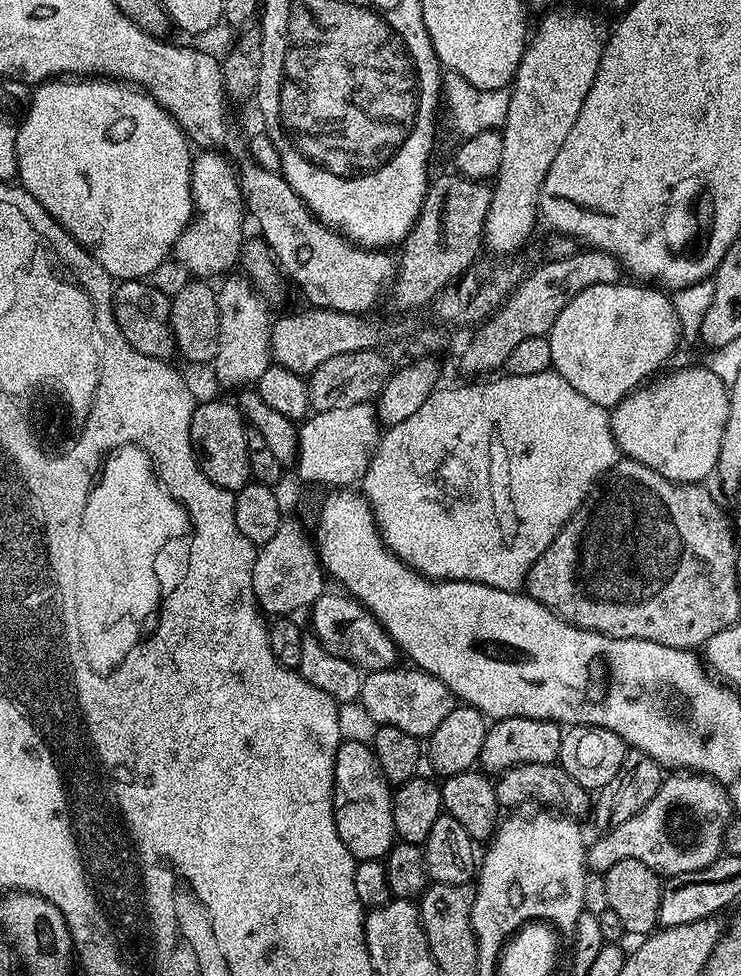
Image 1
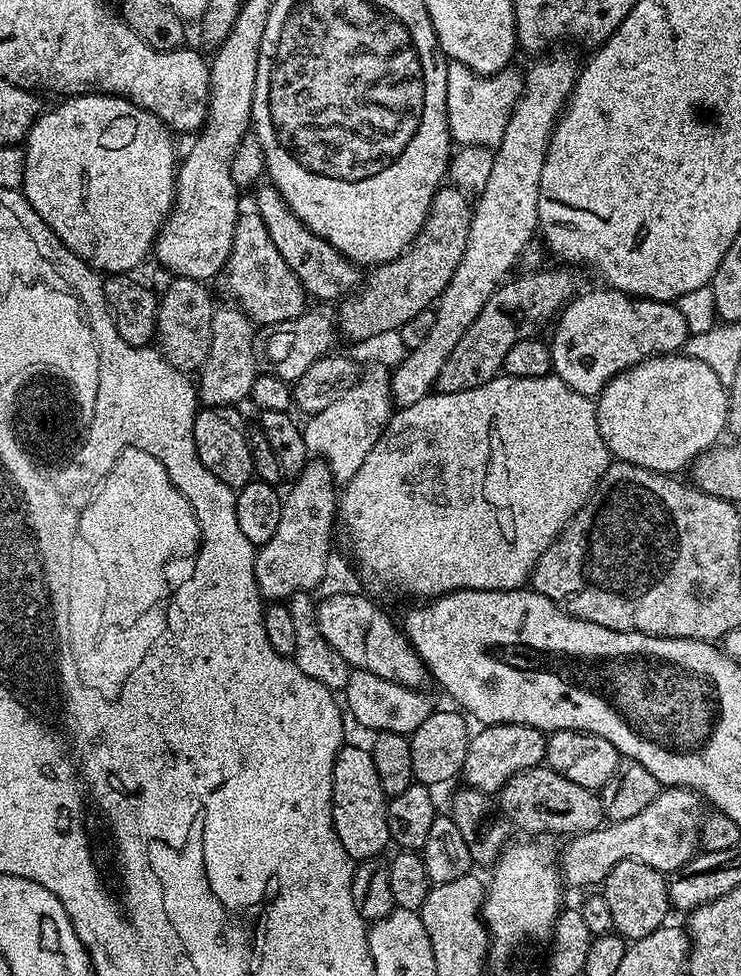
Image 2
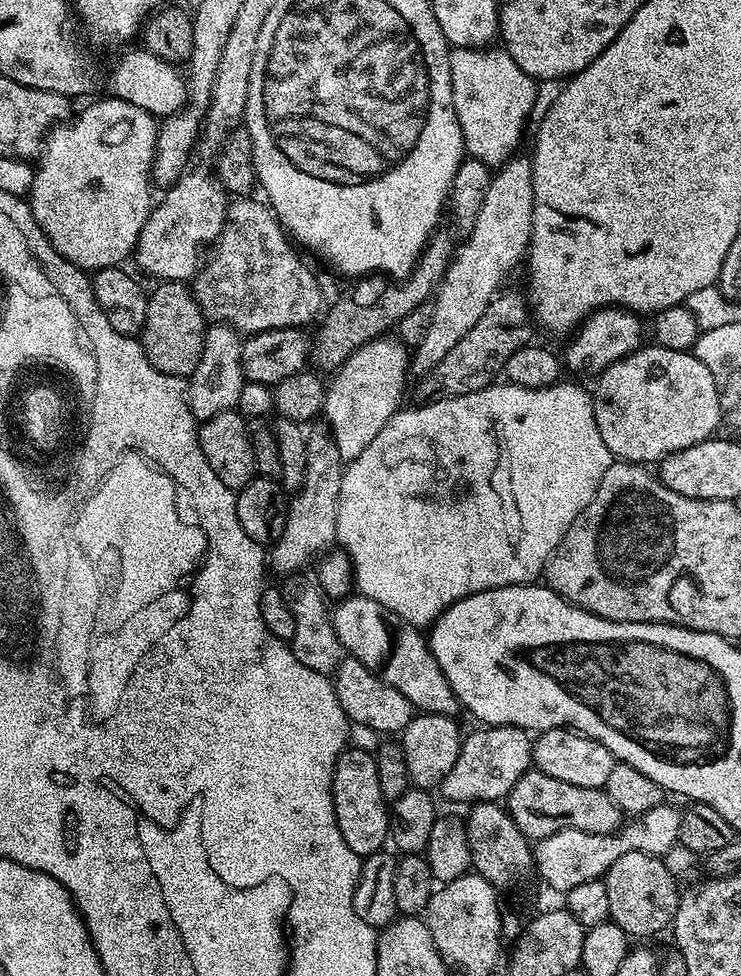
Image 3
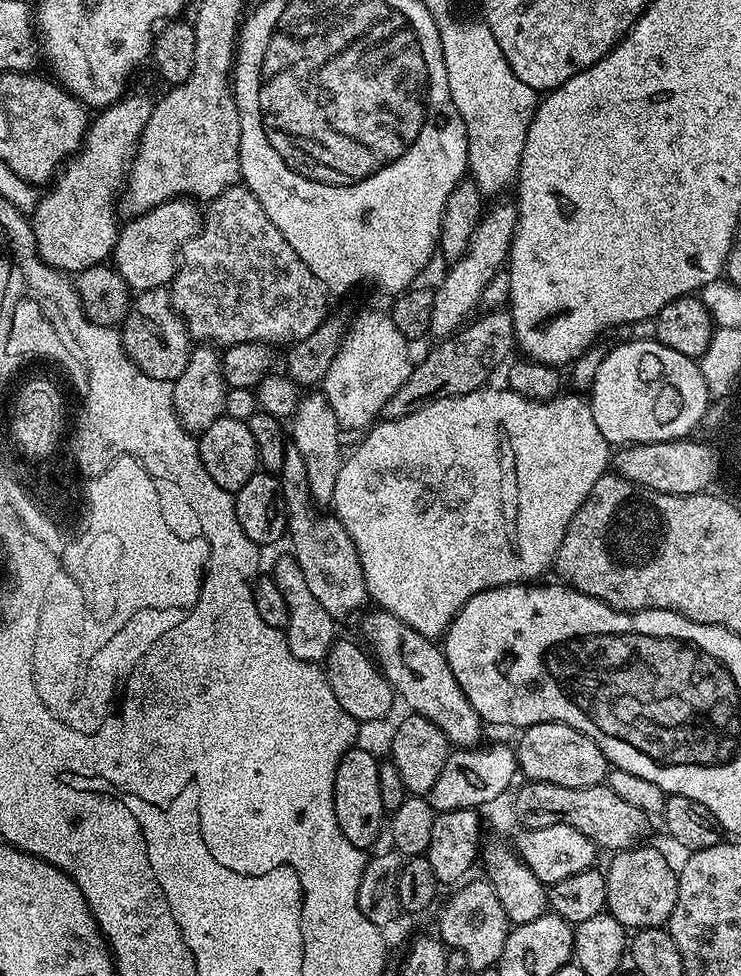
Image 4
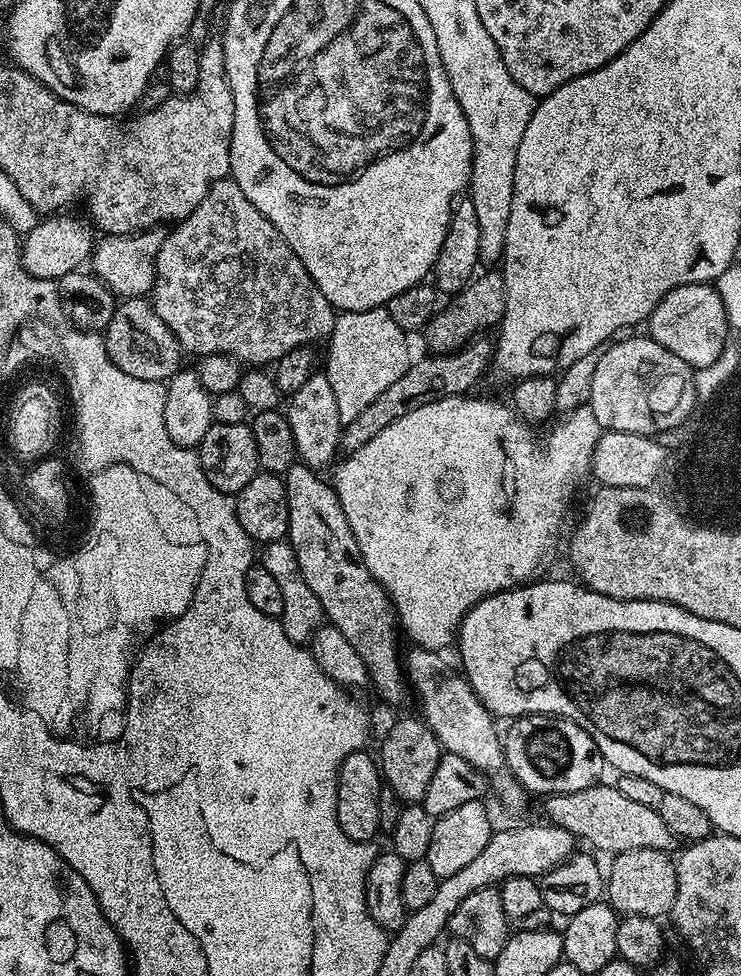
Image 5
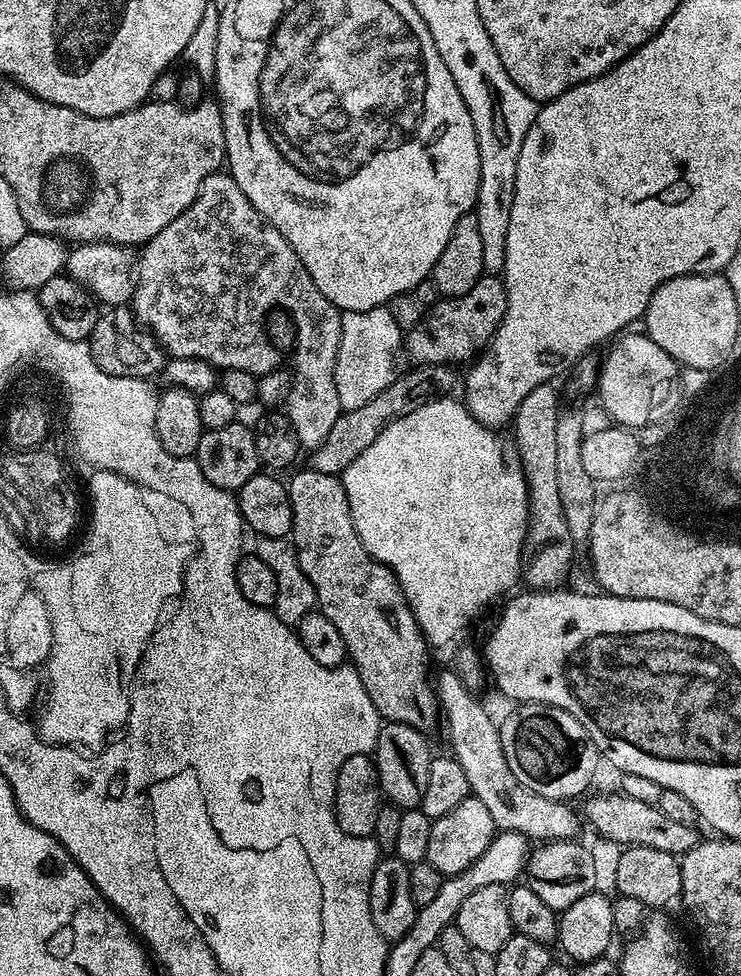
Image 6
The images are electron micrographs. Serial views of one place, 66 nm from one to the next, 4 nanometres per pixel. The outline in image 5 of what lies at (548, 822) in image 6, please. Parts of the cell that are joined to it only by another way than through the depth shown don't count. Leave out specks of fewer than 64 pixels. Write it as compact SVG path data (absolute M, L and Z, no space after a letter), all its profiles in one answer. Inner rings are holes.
M415 646L409 649L402 660L406 679L414 696L416 692L416 700L420 703L419 715L438 738L441 749L450 754L458 754L458 758L466 758L470 766L487 776L491 795L494 794L500 799L502 807L522 807L526 790L516 781L516 775L508 769L502 736L499 731L496 733L497 721L488 707L474 694L466 677L455 667L452 669L443 660L445 657L441 653Z

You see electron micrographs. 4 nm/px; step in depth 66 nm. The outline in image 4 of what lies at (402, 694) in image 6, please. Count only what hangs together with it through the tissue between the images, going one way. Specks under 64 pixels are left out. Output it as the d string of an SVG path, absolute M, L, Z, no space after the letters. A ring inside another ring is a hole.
M289 446L286 450L286 462L282 462L282 470L278 473L280 489L288 511L287 535L292 536L296 545L290 548L298 566L302 566L302 574L306 574L306 583L314 598L322 602L322 610L333 618L341 618L355 608L363 609L369 603L368 587L362 574L362 562L358 558L358 550L350 538L350 534L342 526L335 515L319 516L317 505L310 494L310 486L306 478L306 462L302 462L302 454Z

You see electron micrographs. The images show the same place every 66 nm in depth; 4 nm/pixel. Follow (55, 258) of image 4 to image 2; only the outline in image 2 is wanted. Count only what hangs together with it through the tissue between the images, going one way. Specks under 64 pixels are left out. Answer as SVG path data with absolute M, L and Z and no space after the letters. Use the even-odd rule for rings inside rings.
M89 94L86 96L70 96L61 99L59 102L61 104L57 108L52 108L49 112L48 109L41 111L23 141L24 183L22 191L24 197L28 199L30 206L34 206L34 210L38 210L38 218L42 218L42 222L46 222L46 226L50 226L50 230L54 230L54 234L58 234L58 238L62 238L64 245L74 254L78 254L78 258L85 260L91 268L96 269L101 274L135 273L137 271L135 268L147 256L149 259L156 242L156 235L159 234L161 226L172 213L172 206L176 202L178 152L176 156L176 148L172 145L173 133L168 125L163 124L157 116L150 114L144 108L138 107L137 104L123 100L120 96Z

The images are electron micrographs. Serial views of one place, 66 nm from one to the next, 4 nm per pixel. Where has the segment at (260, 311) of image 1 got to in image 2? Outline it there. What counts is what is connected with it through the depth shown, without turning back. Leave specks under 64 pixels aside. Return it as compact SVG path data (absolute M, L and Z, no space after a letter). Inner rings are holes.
M235 306L217 307L212 314L212 337L210 354L198 369L198 400L205 408L218 406L240 406L252 395L254 378L258 374L254 362L252 337L254 325L245 312Z

